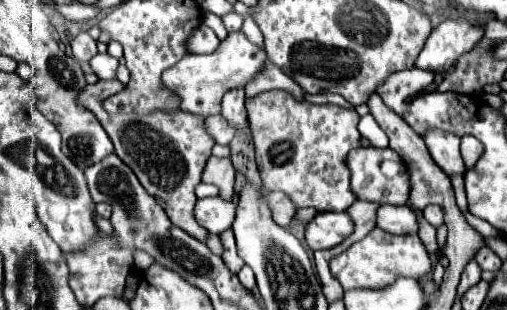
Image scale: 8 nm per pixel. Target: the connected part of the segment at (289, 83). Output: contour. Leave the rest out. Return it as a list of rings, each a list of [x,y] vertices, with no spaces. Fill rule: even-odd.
[[[265,60],[263,70],[249,82],[249,86],[245,86],[245,94],[247,94],[247,98],[253,98],[253,96],[259,96],[259,94],[263,94],[267,90],[273,90],[273,88],[287,90],[297,100],[303,100],[301,86],[297,86],[293,82],[293,78],[287,78],[287,74],[283,74],[275,64],[271,64],[269,60]]]

